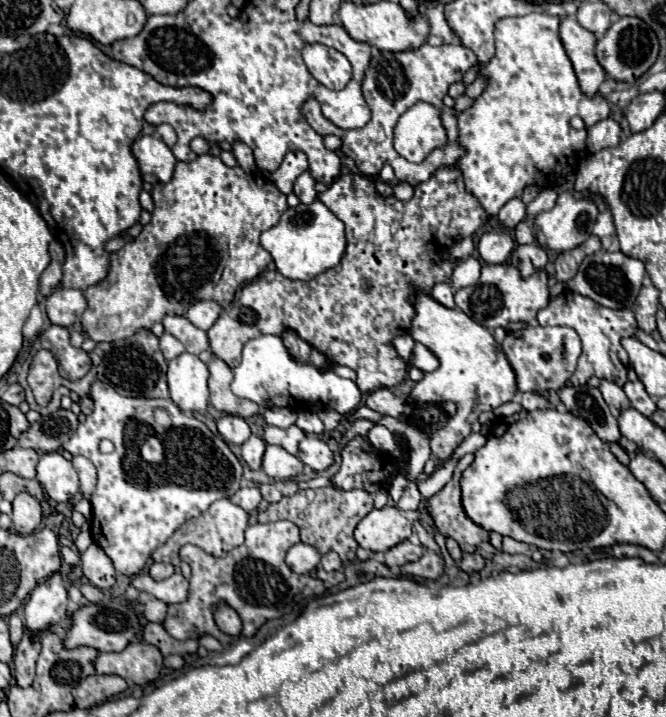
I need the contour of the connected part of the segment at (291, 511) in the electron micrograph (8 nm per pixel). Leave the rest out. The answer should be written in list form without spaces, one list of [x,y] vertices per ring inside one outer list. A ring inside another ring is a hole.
[[[316,488],[316,490],[300,490],[294,496],[282,498],[268,506],[266,512],[258,514],[258,522],[276,522],[290,520],[300,528],[300,540],[304,544],[314,546],[320,554],[338,552],[342,562],[352,562],[356,558],[358,542],[354,540],[356,524],[374,510],[372,494],[364,490],[336,490],[336,488]]]

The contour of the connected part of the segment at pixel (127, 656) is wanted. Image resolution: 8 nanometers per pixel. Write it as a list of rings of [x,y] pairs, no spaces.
[[[134,642],[124,652],[100,652],[94,666],[98,674],[116,674],[142,686],[158,678],[162,654],[152,644]]]

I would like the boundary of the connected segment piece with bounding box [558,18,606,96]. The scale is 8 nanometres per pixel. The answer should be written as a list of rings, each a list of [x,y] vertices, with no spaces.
[[[574,18],[560,20],[560,40],[564,44],[564,50],[574,66],[574,72],[578,76],[580,90],[586,96],[594,96],[600,88],[600,84],[606,80],[606,72],[600,68],[594,48],[596,38],[592,32],[582,28]]]

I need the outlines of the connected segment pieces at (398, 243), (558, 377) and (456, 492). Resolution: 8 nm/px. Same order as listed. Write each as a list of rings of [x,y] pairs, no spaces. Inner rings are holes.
[[[452,166],[438,168],[428,182],[418,184],[412,200],[408,202],[400,202],[392,196],[380,196],[372,180],[350,172],[342,174],[334,184],[328,186],[326,192],[320,192],[316,198],[324,202],[330,212],[334,212],[346,226],[348,246],[340,264],[308,282],[288,280],[278,270],[264,270],[260,276],[242,286],[238,298],[222,310],[220,318],[208,330],[210,350],[230,368],[236,368],[236,364],[240,364],[242,346],[250,338],[256,338],[258,332],[278,336],[284,328],[290,328],[296,330],[298,336],[318,352],[336,360],[338,364],[352,368],[358,374],[356,384],[360,392],[368,394],[380,388],[394,388],[404,380],[408,368],[396,360],[396,352],[388,348],[388,340],[392,340],[392,336],[400,336],[400,332],[408,332],[414,318],[414,306],[410,298],[416,298],[418,294],[430,294],[438,282],[450,282],[452,270],[456,266],[454,260],[448,260],[452,246],[464,236],[476,232],[488,220],[488,214],[484,208],[480,208],[478,200],[466,192],[462,172]],[[362,282],[368,282],[370,290],[364,292],[360,288]]]
[[[528,326],[526,330],[516,330],[508,334],[502,342],[502,350],[510,360],[520,392],[548,392],[560,390],[576,370],[576,360],[580,356],[580,338],[572,328],[564,326]]]
[[[474,454],[460,458],[452,480],[428,500],[428,512],[432,514],[438,532],[446,538],[454,538],[460,544],[462,552],[476,552],[482,542],[490,540],[488,532],[466,516],[460,500],[460,476],[472,464],[472,460]]]

